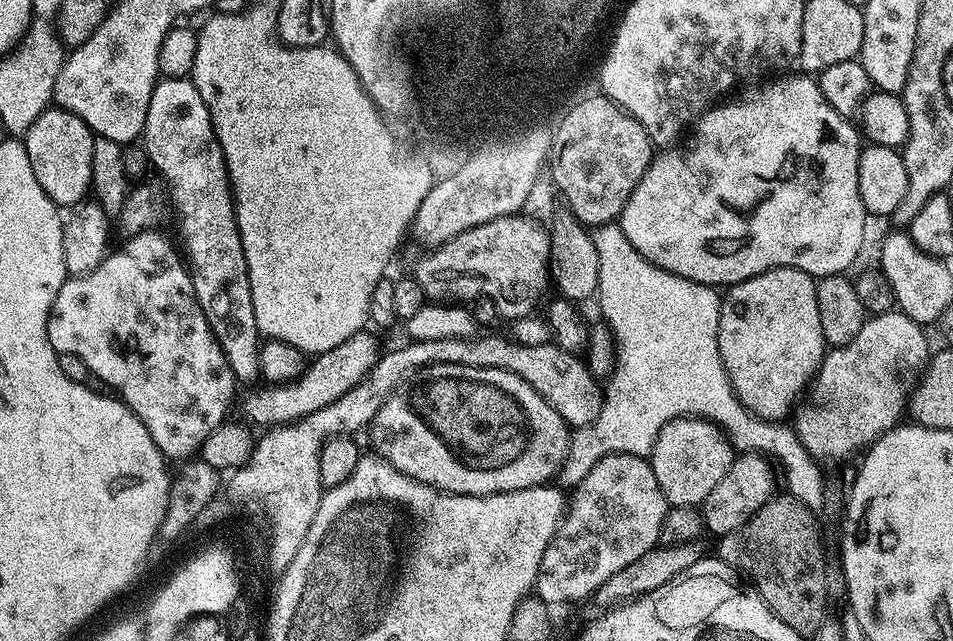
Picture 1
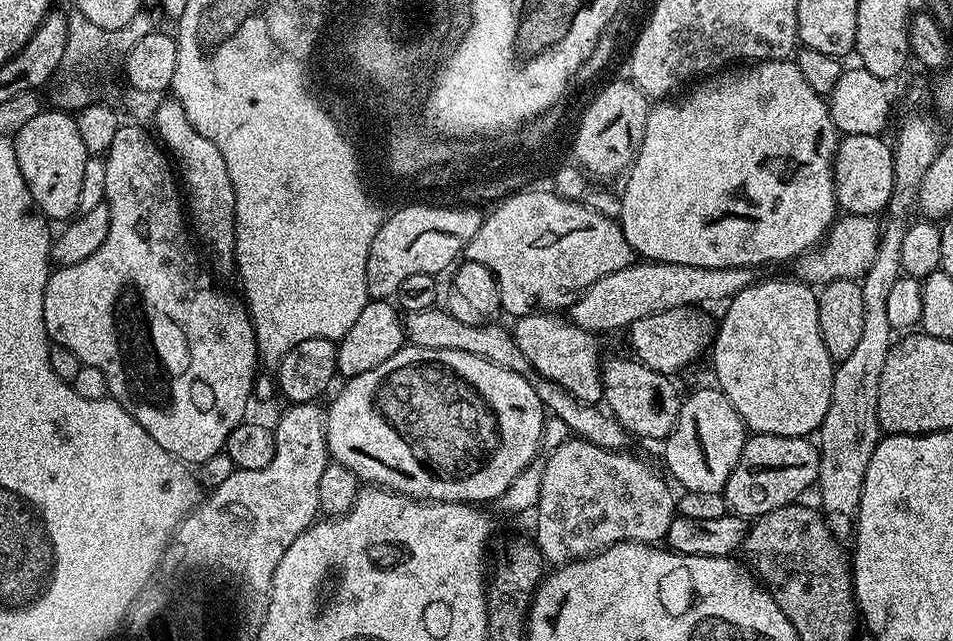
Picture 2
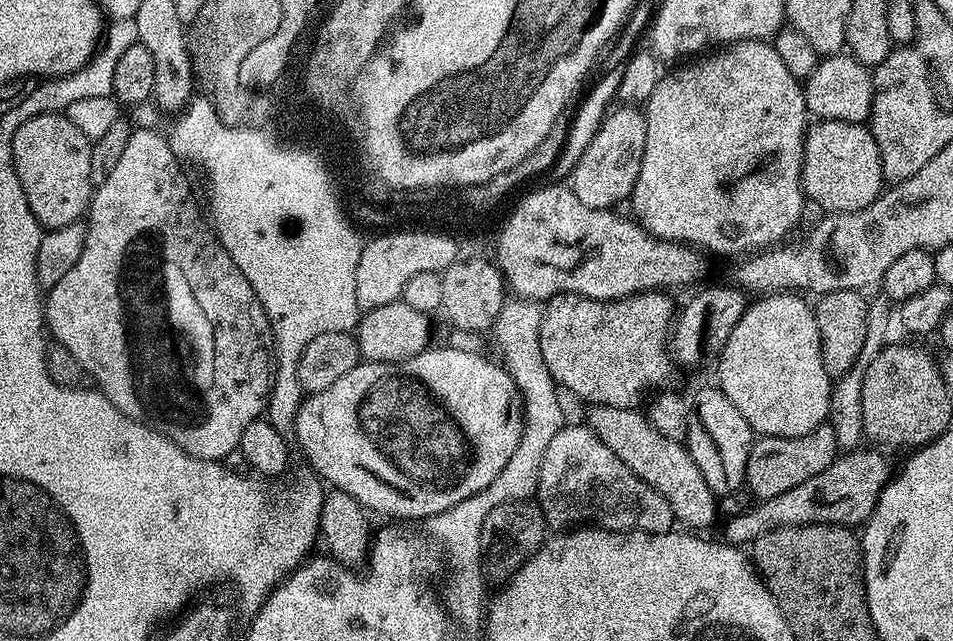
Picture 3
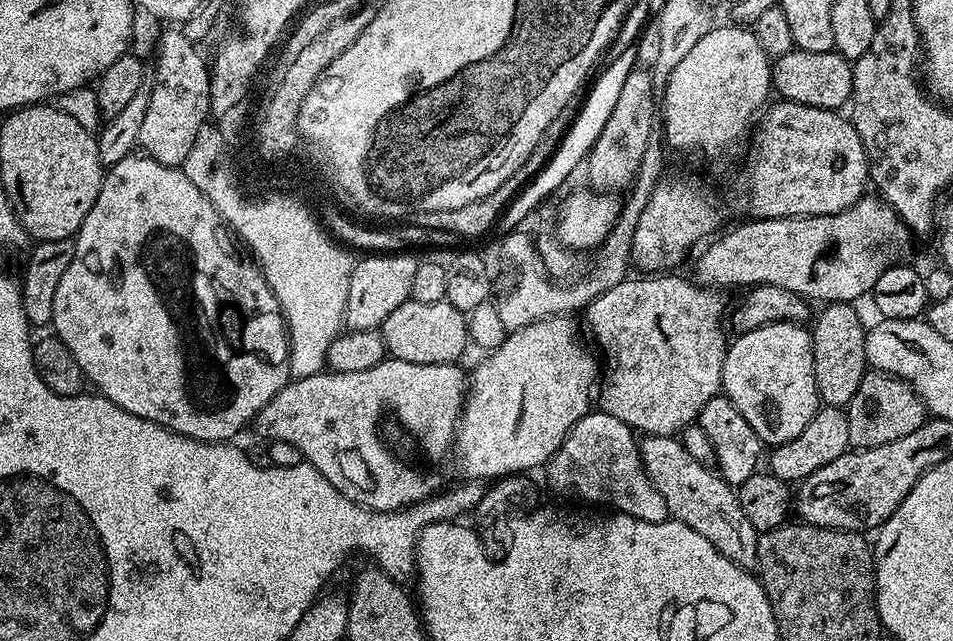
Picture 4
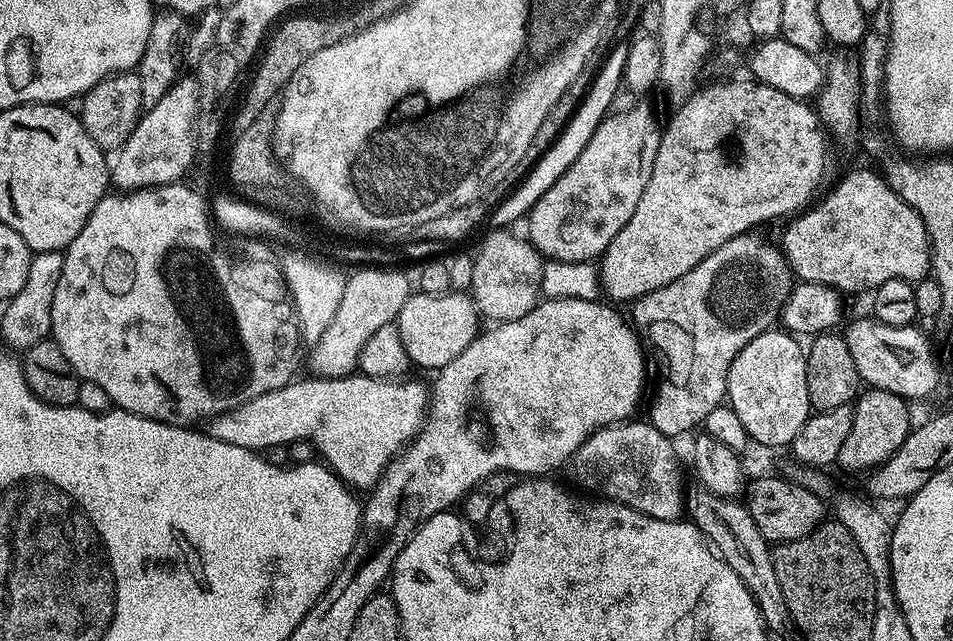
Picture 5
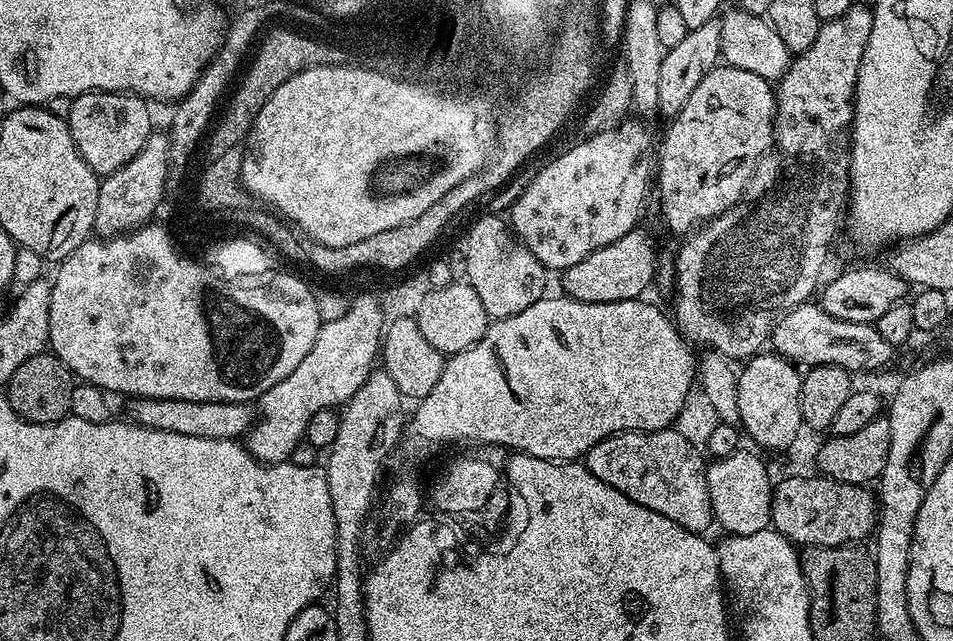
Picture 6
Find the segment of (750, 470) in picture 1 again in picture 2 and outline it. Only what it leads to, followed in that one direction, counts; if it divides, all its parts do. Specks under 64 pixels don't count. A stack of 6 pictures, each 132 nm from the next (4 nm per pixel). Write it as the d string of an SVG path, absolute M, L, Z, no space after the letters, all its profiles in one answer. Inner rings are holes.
M749 435L723 490L727 511L734 516L765 516L787 504L797 503L808 487L820 479L820 449L806 436Z

